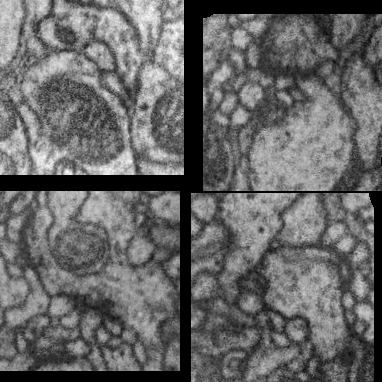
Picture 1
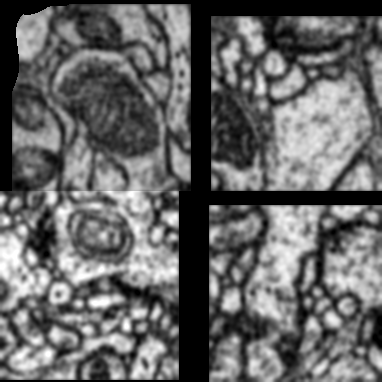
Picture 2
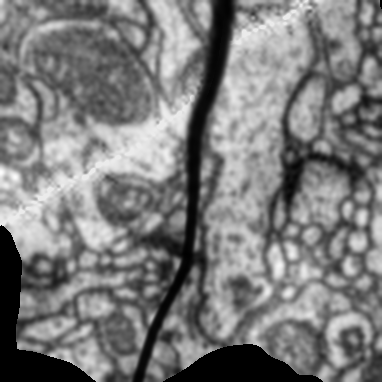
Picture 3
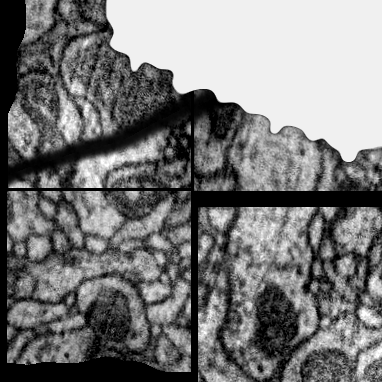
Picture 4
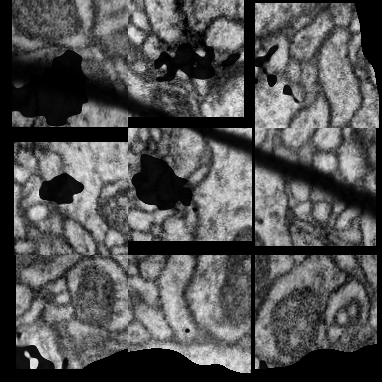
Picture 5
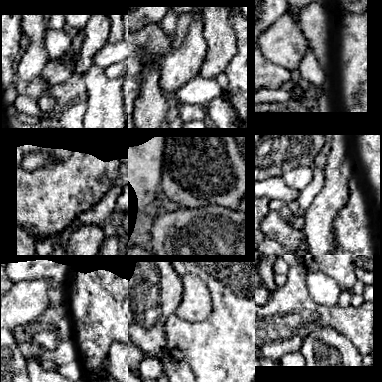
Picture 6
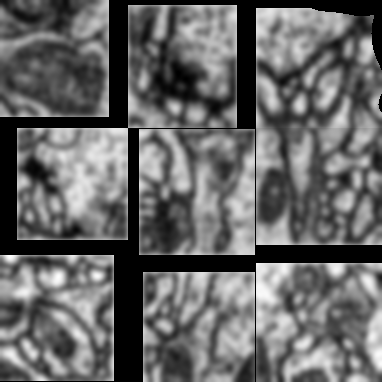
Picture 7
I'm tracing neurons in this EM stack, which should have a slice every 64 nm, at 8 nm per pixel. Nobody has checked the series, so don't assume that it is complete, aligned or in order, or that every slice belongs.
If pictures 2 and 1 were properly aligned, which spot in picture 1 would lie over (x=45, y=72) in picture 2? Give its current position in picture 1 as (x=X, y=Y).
(x=11, y=74)

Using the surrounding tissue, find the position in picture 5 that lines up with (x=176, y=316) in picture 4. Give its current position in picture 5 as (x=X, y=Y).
(x=150, y=304)

